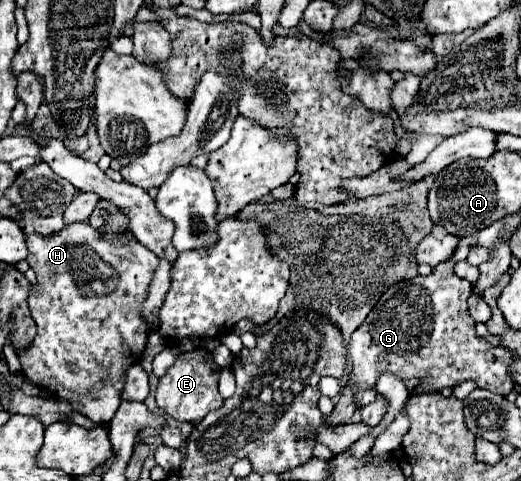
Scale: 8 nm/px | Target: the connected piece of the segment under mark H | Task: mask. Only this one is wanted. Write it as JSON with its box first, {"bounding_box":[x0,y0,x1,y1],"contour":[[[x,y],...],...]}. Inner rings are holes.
{"bounding_box":[19,223,159,423],"contour":[[[71,223],[53,235],[27,235],[27,263],[37,275],[37,283],[29,287],[29,309],[37,323],[37,335],[31,347],[19,353],[23,373],[37,385],[51,391],[55,397],[79,405],[79,413],[95,423],[109,421],[121,403],[121,387],[101,387],[113,383],[121,385],[123,373],[139,361],[147,343],[147,325],[139,315],[151,275],[159,265],[159,257],[143,247],[139,241],[125,245],[103,237],[87,223]]]}

